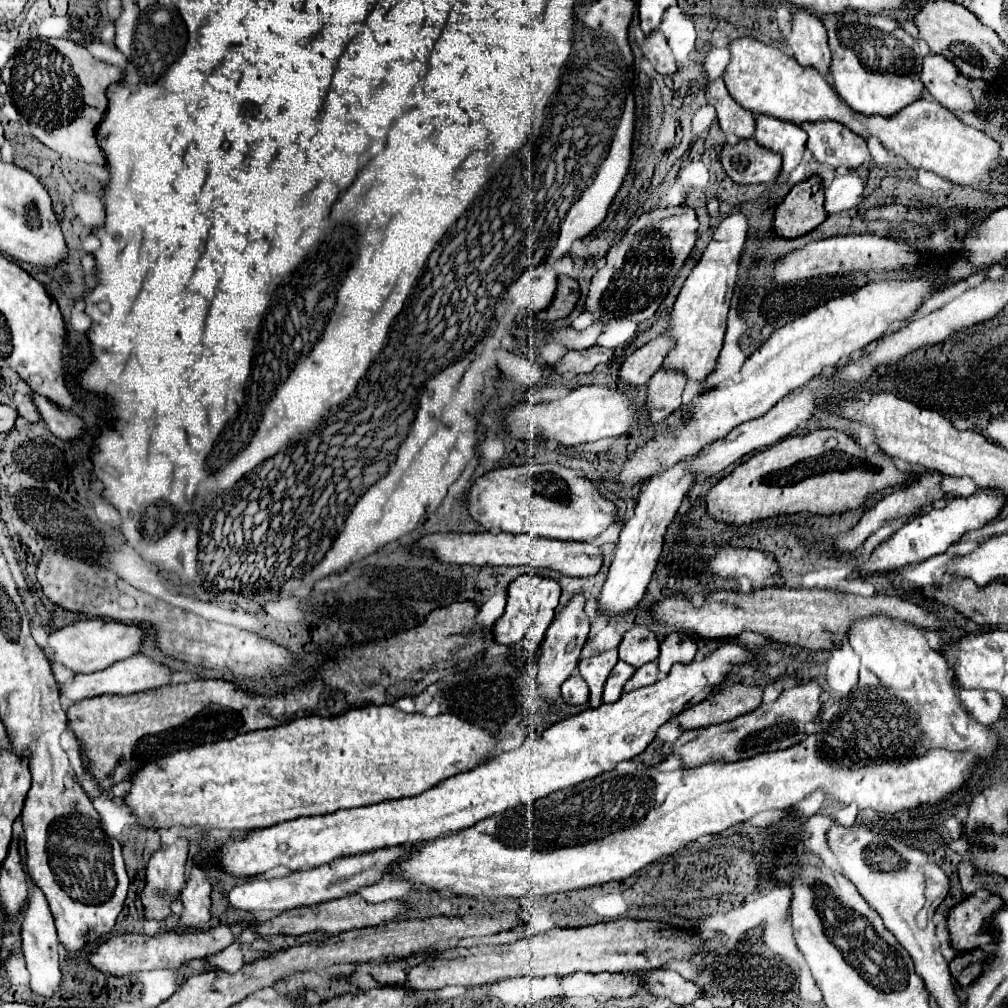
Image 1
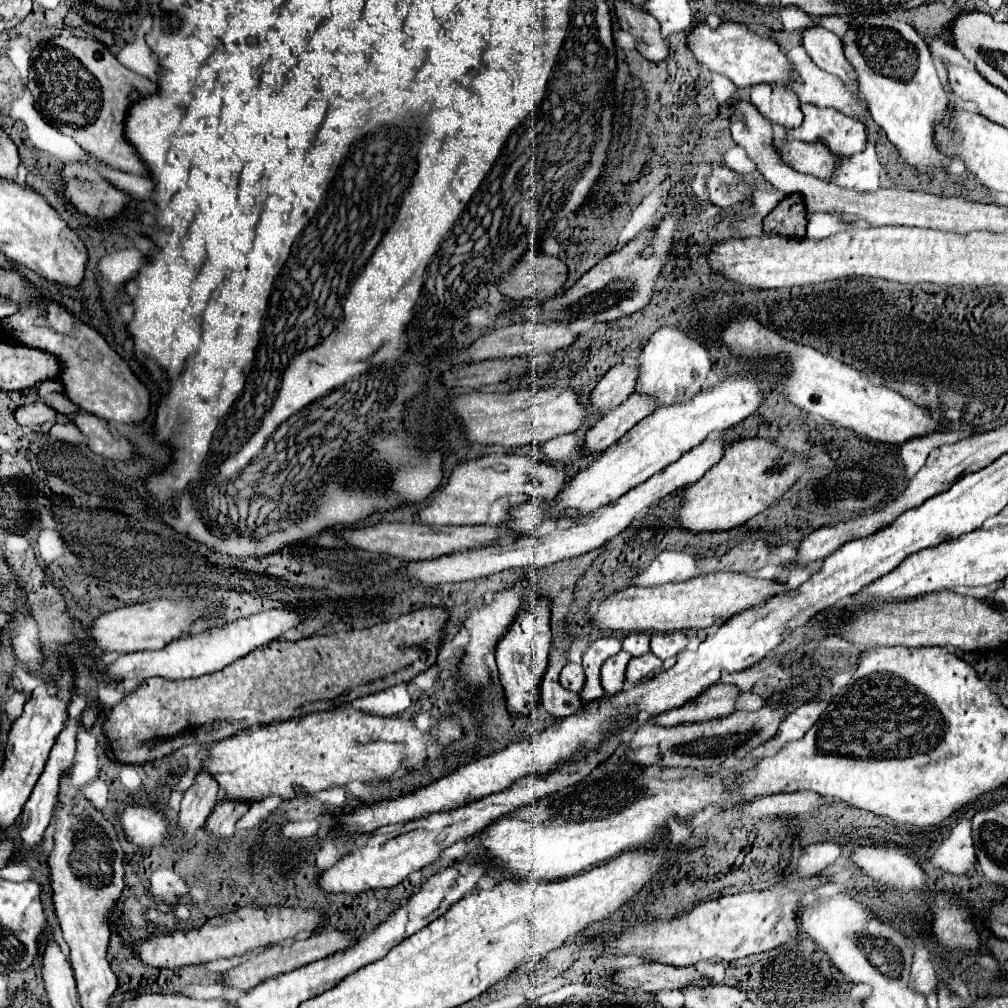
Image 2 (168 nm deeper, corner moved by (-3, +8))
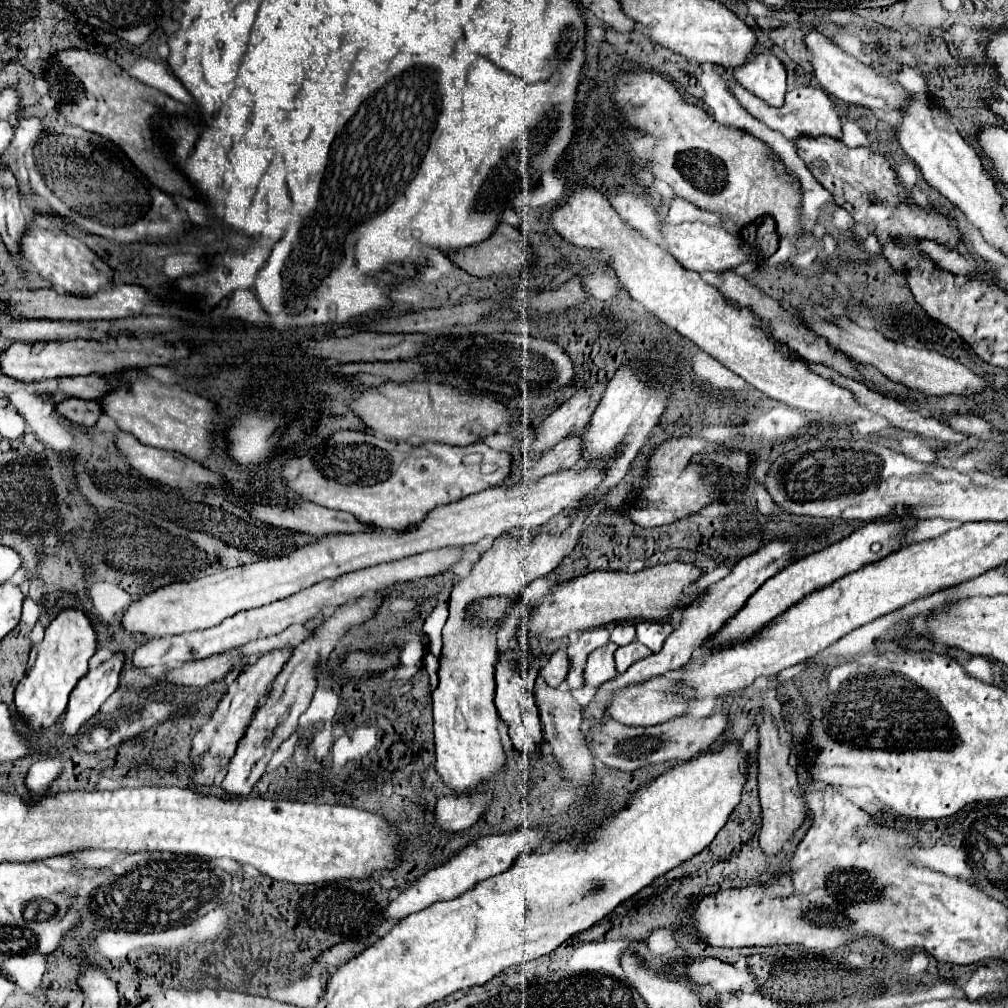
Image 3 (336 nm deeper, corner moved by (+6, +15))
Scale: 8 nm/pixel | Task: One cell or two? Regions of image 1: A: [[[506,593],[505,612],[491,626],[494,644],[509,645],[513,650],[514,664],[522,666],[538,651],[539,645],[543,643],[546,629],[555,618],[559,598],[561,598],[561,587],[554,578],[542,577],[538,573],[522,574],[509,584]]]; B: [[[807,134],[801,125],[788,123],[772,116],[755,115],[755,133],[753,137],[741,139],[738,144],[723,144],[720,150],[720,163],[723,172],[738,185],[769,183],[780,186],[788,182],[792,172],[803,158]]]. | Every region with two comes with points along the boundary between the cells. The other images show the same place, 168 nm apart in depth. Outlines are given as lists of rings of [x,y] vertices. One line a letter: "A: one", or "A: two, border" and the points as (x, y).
A: one
B: two, border (753, 137), (760, 146), (773, 151), (780, 157), (780, 168), (774, 178), (774, 184)

